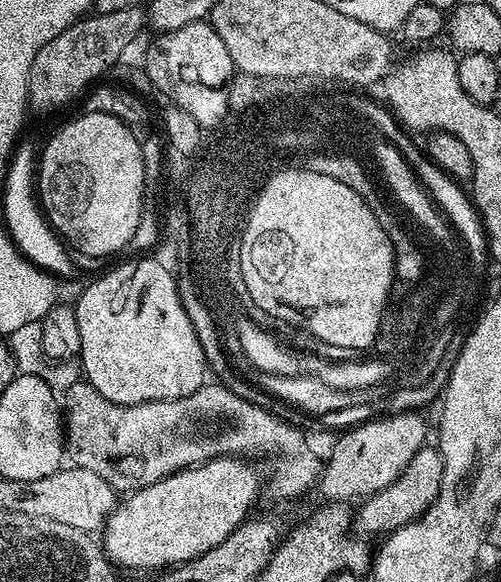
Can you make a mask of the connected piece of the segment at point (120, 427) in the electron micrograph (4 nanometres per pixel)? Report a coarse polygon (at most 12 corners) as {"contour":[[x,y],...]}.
{"contour":[[209,381],[115,405],[63,391],[72,466],[132,493],[223,455],[273,459],[297,499],[322,460],[260,402]]}

